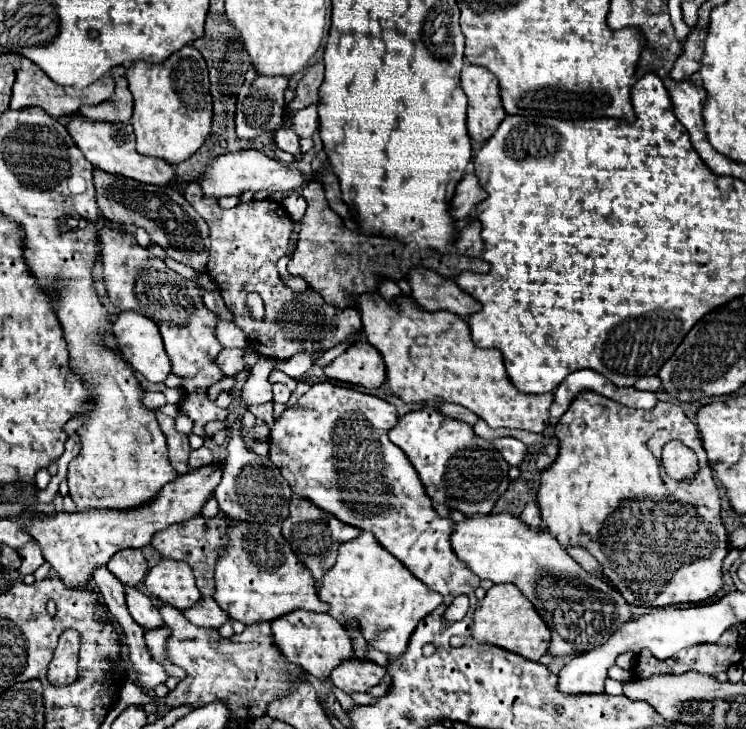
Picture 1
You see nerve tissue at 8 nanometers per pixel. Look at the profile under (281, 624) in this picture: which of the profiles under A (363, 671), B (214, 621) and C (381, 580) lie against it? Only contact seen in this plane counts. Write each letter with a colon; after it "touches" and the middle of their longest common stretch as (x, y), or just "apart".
A: touches (339, 664)
B: apart
C: touches (335, 619)

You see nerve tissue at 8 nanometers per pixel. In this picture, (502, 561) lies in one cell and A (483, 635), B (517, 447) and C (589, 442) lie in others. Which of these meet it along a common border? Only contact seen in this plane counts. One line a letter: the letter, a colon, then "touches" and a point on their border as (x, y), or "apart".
A: touches (533, 607)
B: apart
C: touches (617, 589)

